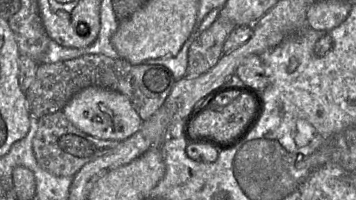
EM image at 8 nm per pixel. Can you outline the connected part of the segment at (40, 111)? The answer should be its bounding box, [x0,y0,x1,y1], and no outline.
[25,54,176,121]

